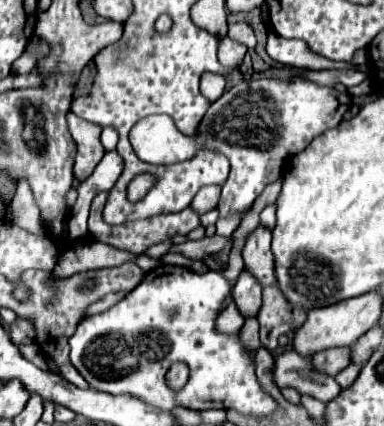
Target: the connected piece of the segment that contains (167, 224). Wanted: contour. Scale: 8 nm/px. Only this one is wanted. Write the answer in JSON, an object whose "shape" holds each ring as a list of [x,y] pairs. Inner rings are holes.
{"shape":[[[100,193],[94,197],[92,201],[92,209],[90,209],[90,219],[88,219],[88,237],[94,239],[94,241],[100,241],[100,243],[108,243],[116,249],[124,249],[124,251],[130,251],[134,255],[142,255],[150,245],[154,243],[160,243],[160,241],[166,241],[166,239],[172,239],[174,235],[188,235],[192,229],[196,229],[200,225],[200,217],[198,213],[194,213],[190,207],[184,209],[184,211],[178,211],[178,213],[168,213],[168,215],[154,215],[150,219],[144,219],[144,221],[134,221],[134,223],[124,223],[124,225],[108,225],[102,221],[102,209],[104,209],[104,203],[106,203],[106,193]]]}

